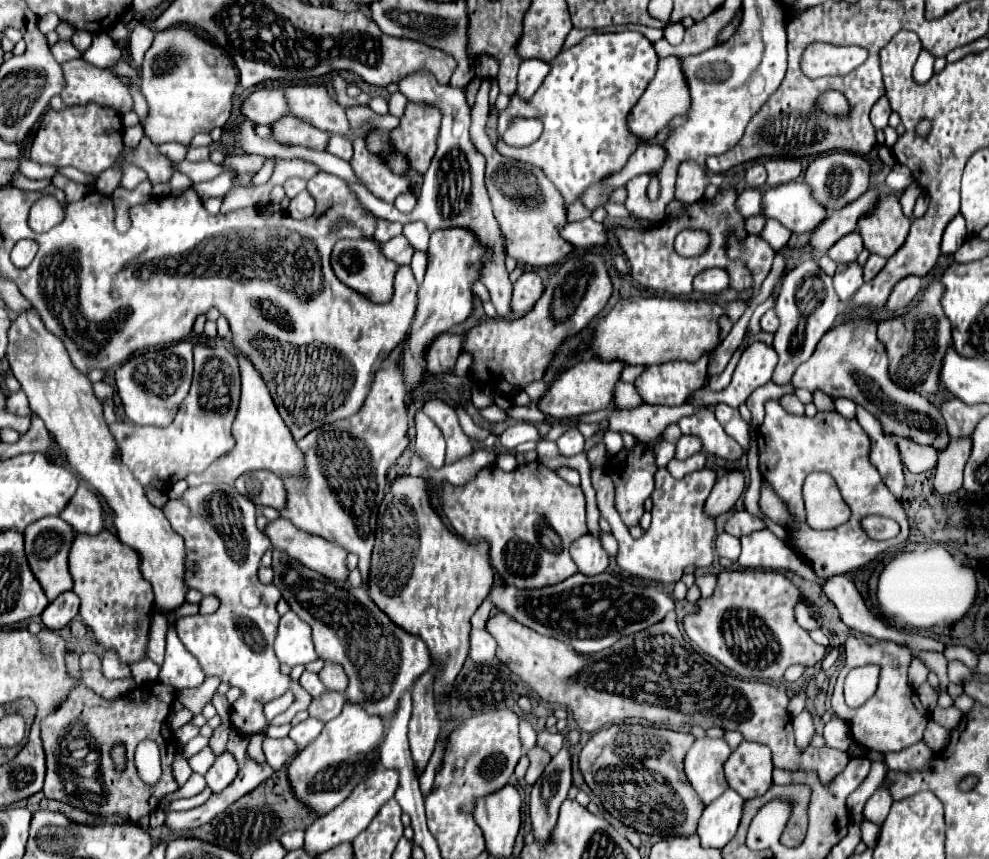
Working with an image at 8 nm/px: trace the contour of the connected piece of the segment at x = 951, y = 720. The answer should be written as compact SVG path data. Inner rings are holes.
M936 707L934 711L932 711L932 721L936 721L938 725L942 725L944 729L948 729L948 731L952 731L958 723L960 723L960 719L962 719L962 713L960 713L960 709L958 707L948 707L948 709L940 709L940 707Z

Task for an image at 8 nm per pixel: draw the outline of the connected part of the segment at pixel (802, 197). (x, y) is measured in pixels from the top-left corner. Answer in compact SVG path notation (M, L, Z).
M802 181L772 187L762 195L762 215L776 219L794 233L806 233L818 227L826 217L824 207L812 199L812 191Z

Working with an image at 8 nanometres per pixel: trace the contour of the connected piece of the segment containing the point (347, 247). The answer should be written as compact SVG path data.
M344 239L338 241L334 245L332 251L332 269L336 275L340 275L340 279L352 287L354 291L364 293L370 301L374 303L390 303L392 301L392 293L394 293L394 275L398 271L396 263L388 261L378 245L370 239Z

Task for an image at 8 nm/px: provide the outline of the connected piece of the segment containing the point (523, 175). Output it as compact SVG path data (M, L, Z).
M488 79L482 81L480 91L476 93L476 103L472 105L472 127L470 135L476 145L476 149L486 157L486 189L492 201L494 217L500 223L500 231L504 235L504 245L510 257L516 261L522 261L526 267L550 267L566 259L574 247L572 243L564 241L560 235L560 227L564 227L566 219L566 203L560 191L556 191L556 185L540 171L540 167L532 167L524 161L510 159L500 155L492 141L488 139L484 127L488 117L488 91L492 89L492 83Z

